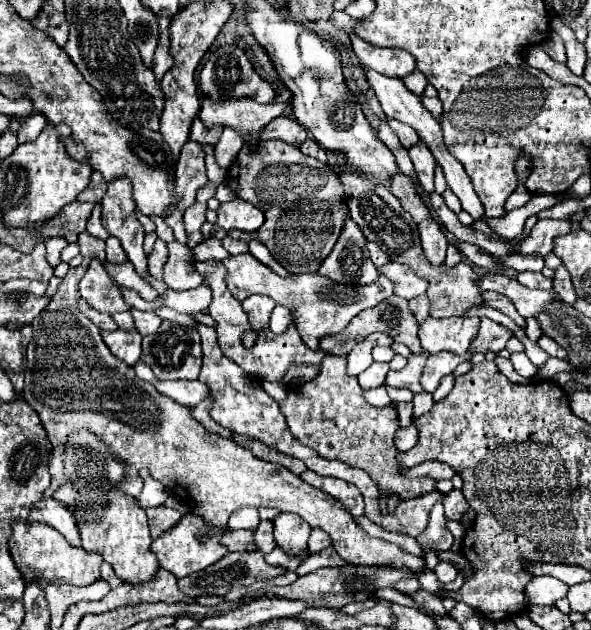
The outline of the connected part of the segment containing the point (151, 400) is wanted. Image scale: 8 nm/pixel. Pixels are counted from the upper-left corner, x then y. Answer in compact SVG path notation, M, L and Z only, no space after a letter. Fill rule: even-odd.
M84 259L80 267L70 267L70 271L62 279L56 295L52 297L52 303L32 321L34 335L32 335L32 341L28 345L26 381L24 381L22 395L28 401L28 405L44 421L44 427L48 431L48 439L52 443L52 463L50 463L52 483L48 487L48 493L44 493L44 497L52 497L54 491L60 489L66 481L64 453L66 453L68 437L76 431L90 431L96 437L100 437L106 443L106 447L110 449L112 457L124 465L124 481L116 483L116 489L126 493L126 495L138 497L138 493L142 491L142 469L144 469L154 479L164 483L164 487L172 489L176 485L176 495L184 503L190 505L192 513L204 517L206 523L210 523L222 531L228 529L228 517L232 511L236 511L240 507L248 507L248 505L250 507L264 507L266 505L266 507L276 507L278 511L298 513L304 521L310 523L310 527L320 527L326 533L330 533L336 553L342 559L346 559L348 563L370 565L370 567L372 565L374 567L396 567L396 569L406 567L414 575L424 571L424 567L426 567L424 557L408 555L398 545L370 537L354 521L350 511L344 509L344 505L340 505L340 501L332 499L332 495L328 495L320 489L314 489L312 485L304 483L298 475L294 475L292 471L288 471L286 467L282 467L278 463L268 463L268 461L258 459L250 449L240 447L234 439L224 439L224 437L208 431L200 421L196 421L192 417L190 407L184 407L184 405L168 399L166 395L158 393L148 381L136 381L134 369L110 353L110 349L102 341L100 329L90 319L80 315L80 311L76 307L76 303L80 299L78 281L84 277L88 263L90 261ZM46 373L58 373L60 381L56 381L52 375L46 375Z

